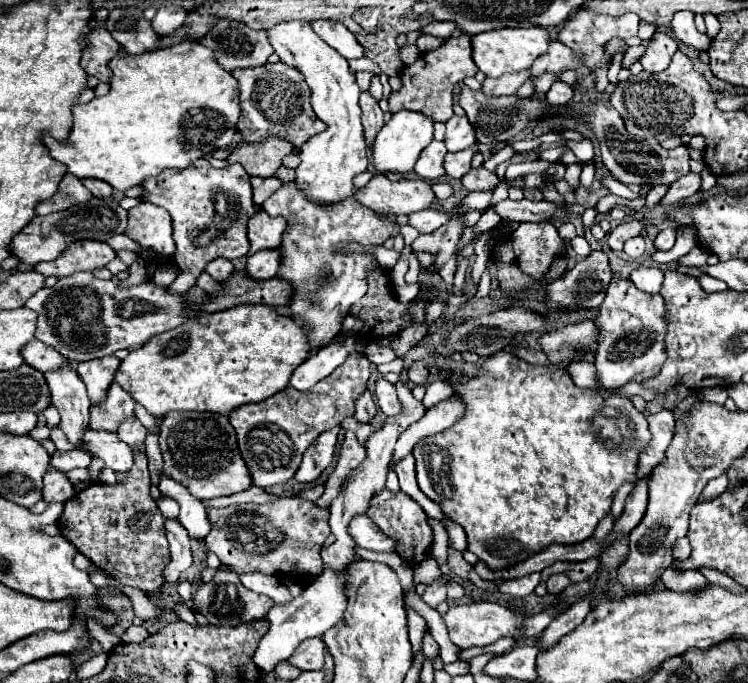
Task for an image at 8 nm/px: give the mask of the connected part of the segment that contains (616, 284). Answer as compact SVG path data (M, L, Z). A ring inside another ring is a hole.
M612 278L606 298L596 316L600 328L600 348L594 356L596 380L604 388L620 388L628 382L642 382L660 372L666 352L664 352L664 298L660 294L646 294L634 286L632 280Z

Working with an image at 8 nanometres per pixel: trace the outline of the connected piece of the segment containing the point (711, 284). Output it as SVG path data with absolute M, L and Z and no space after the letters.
M702 274L702 276L700 276L700 284L702 284L702 288L704 288L706 292L720 292L720 290L726 290L726 288L728 288L724 280L712 278L712 276L708 276L708 274Z

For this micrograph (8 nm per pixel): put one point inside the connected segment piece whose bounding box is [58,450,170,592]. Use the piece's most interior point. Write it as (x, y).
(120, 528)

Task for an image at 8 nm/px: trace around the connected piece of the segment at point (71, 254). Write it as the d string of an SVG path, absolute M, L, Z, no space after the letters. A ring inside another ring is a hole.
M74 242L60 258L52 262L40 262L34 266L36 272L50 278L66 278L76 272L94 272L98 268L104 268L108 262L116 258L116 252L106 242Z

